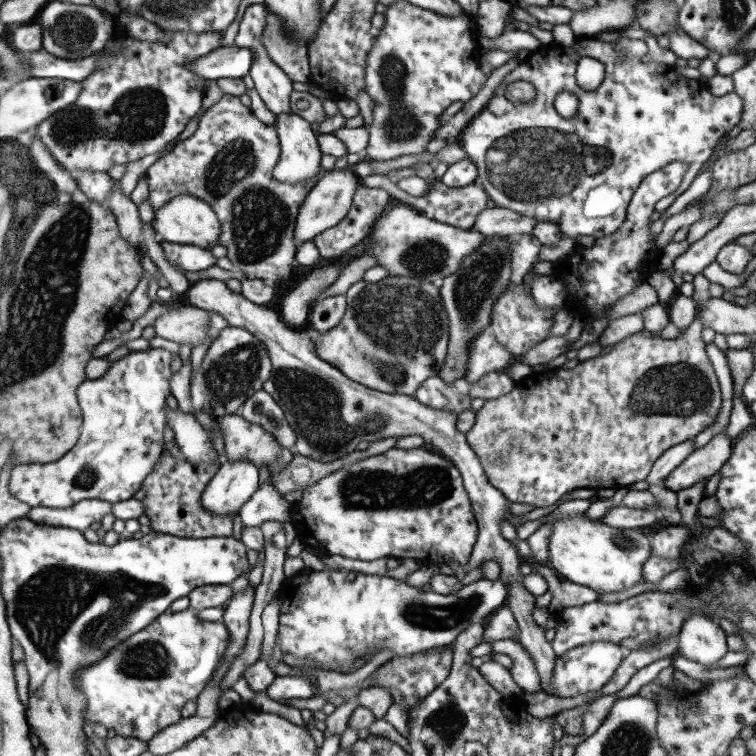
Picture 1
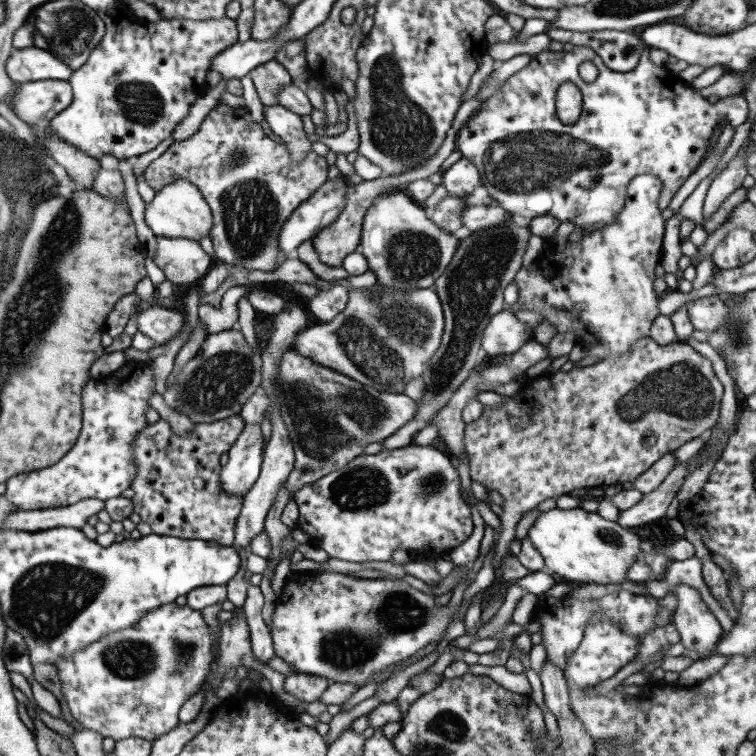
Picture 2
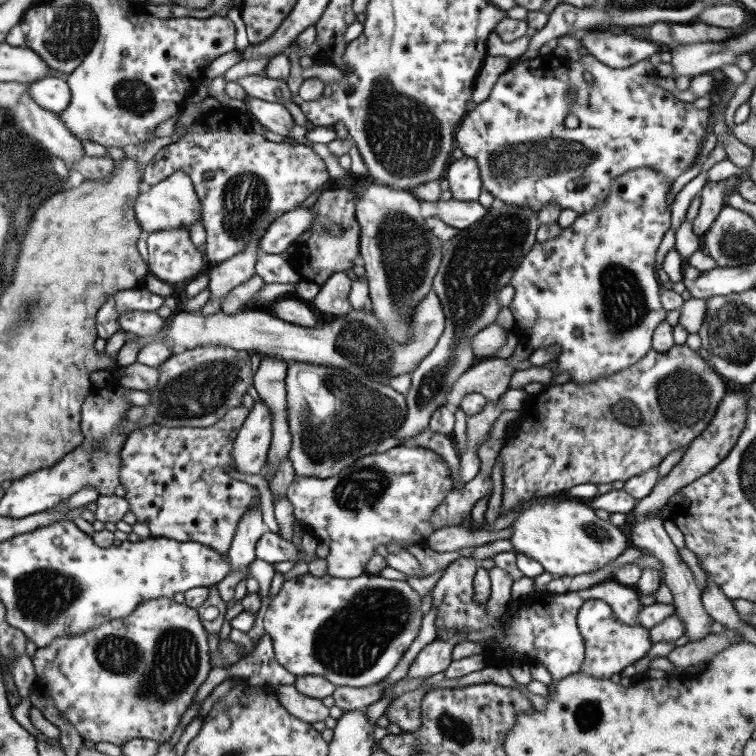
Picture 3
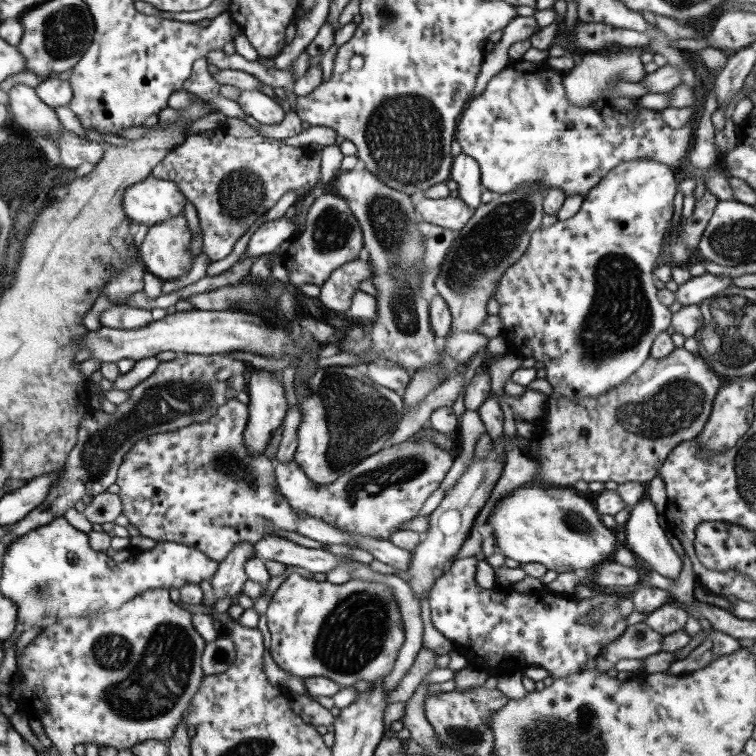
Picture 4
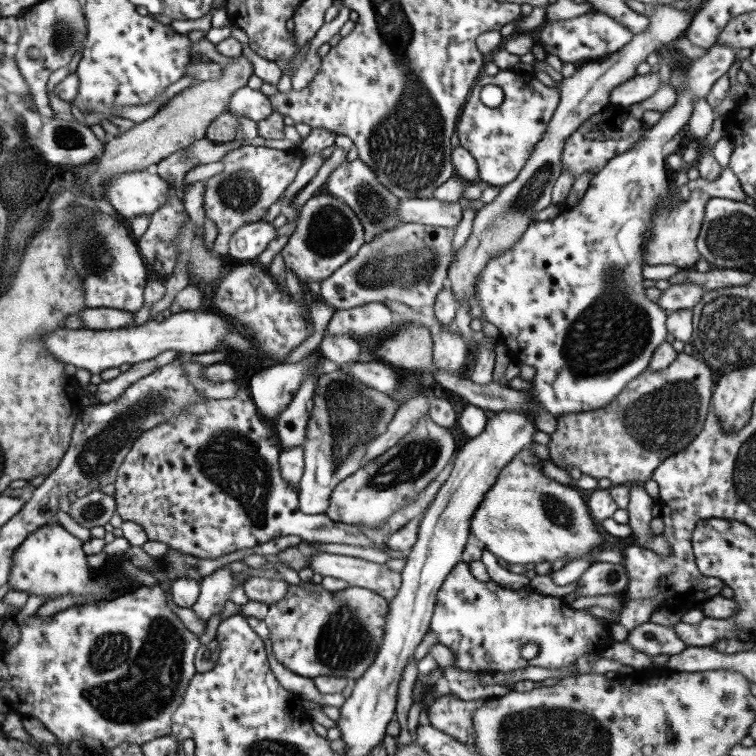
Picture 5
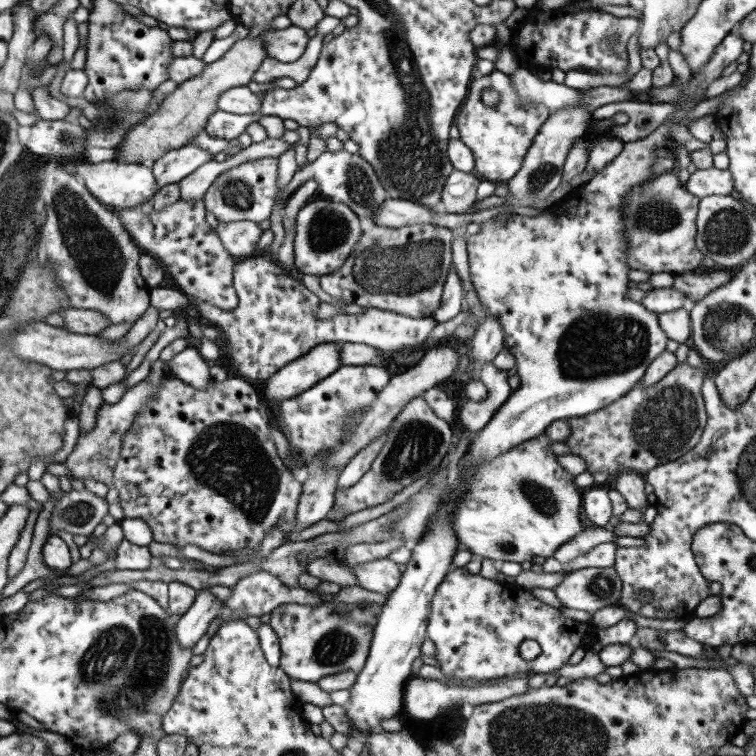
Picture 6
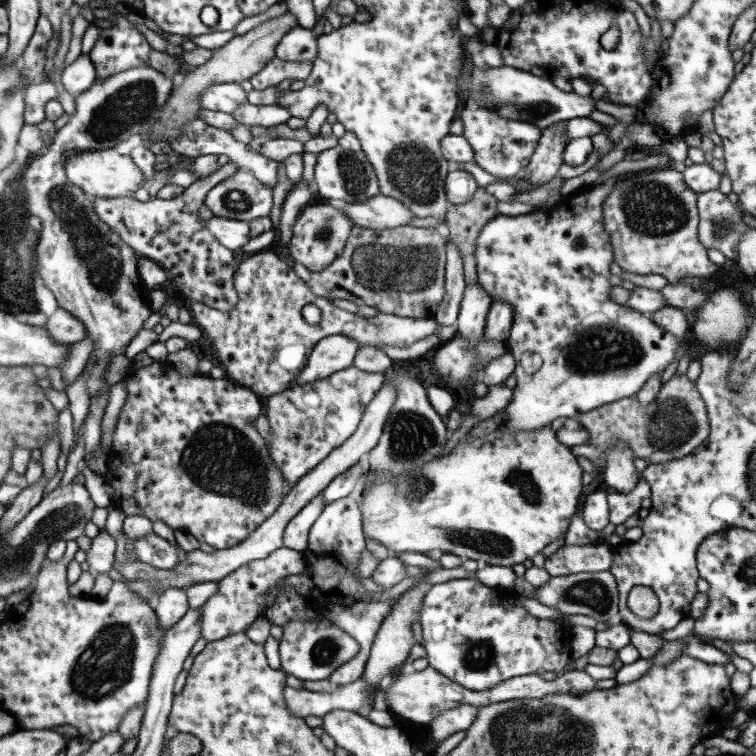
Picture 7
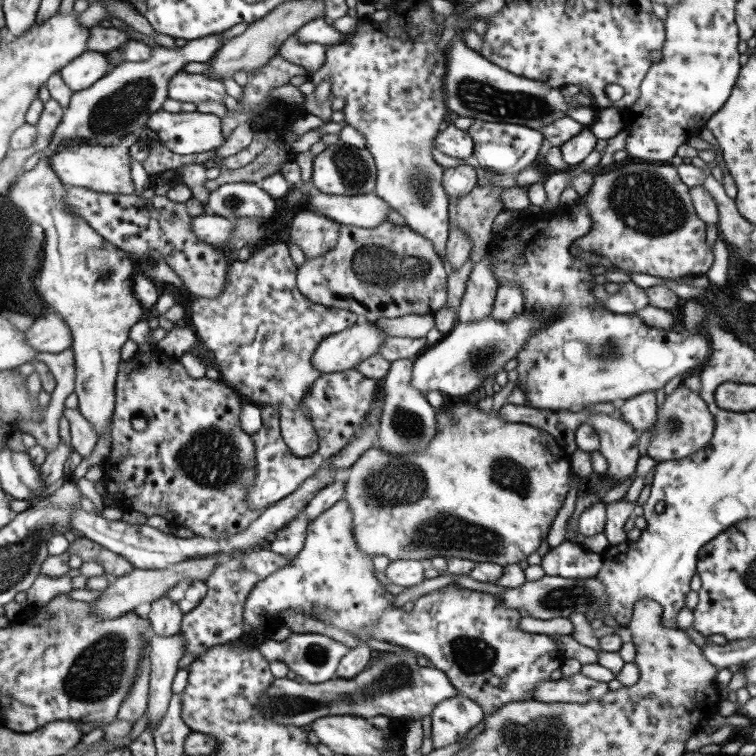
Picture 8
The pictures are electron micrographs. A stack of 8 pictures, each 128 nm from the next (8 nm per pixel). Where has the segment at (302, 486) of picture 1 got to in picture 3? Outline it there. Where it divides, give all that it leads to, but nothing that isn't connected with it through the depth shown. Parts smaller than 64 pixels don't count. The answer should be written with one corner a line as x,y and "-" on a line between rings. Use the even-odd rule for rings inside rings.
498,202
498,206
489,210
478,222
458,230
451,243
444,246
440,268
433,280
433,289
446,315
444,332
411,374
412,385
404,395
406,419
395,438
408,440
429,427
432,414
445,405
452,384
474,365
472,337
494,323
501,309
498,300
501,288
509,284
516,267
536,243
536,230
541,222
534,209

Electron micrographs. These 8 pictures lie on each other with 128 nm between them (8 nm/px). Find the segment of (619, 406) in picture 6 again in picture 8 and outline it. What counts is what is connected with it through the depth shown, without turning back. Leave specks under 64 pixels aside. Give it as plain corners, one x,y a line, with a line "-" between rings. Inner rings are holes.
681,384
666,396
666,402
657,411
657,422
652,429
655,429
656,435
647,446
646,456
660,462
679,461
694,455
710,443
715,432
715,419
701,396

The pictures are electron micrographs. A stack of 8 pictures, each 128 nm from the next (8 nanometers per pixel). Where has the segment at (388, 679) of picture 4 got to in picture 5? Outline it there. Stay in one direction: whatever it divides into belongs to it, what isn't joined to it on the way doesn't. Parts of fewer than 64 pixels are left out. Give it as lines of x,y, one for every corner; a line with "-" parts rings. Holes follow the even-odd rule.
320,552
310,558
310,568
324,578
342,579
356,587
376,592
391,601
402,584
401,573
362,558
-
412,656
410,662
408,662
408,666
405,666
402,681
398,684
398,700
395,715
401,726
399,735
396,738
397,745
399,746
412,743
412,737
407,727
407,718
410,706
415,703
412,694
414,686
416,686
416,682
418,681
417,664
418,661

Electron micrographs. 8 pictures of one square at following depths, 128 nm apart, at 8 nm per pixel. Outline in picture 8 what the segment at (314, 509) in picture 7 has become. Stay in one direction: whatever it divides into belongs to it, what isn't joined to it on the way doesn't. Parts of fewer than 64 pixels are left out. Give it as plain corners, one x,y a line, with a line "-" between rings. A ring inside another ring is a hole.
300,510
292,522
273,535
270,545
272,552
292,560
304,547
308,522
306,510

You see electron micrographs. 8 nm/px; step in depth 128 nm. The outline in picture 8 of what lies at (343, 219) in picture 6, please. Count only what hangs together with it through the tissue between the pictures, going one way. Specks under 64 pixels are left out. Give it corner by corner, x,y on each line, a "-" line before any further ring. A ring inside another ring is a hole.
303,209
292,220
289,240
303,250
306,259
310,259
328,253
338,242
338,231
338,222

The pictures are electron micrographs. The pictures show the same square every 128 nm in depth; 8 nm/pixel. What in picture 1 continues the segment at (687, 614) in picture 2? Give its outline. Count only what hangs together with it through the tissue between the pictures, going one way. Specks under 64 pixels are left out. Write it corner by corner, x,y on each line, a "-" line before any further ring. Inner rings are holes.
690,615
678,635
677,654
704,666
717,664
729,651
726,632
710,616

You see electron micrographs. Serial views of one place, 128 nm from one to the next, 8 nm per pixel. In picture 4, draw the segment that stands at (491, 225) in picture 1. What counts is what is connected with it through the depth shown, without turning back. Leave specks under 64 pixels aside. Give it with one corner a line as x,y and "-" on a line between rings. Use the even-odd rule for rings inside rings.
459,197
427,199
416,202
416,215
419,219
442,228
459,231
470,221
474,210
470,209

